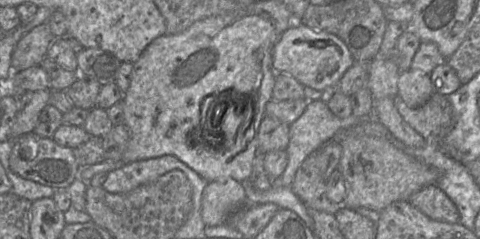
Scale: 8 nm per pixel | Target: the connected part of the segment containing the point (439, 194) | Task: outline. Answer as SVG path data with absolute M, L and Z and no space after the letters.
M435 184L426 186L413 194L409 202L432 220L459 223L456 205Z

